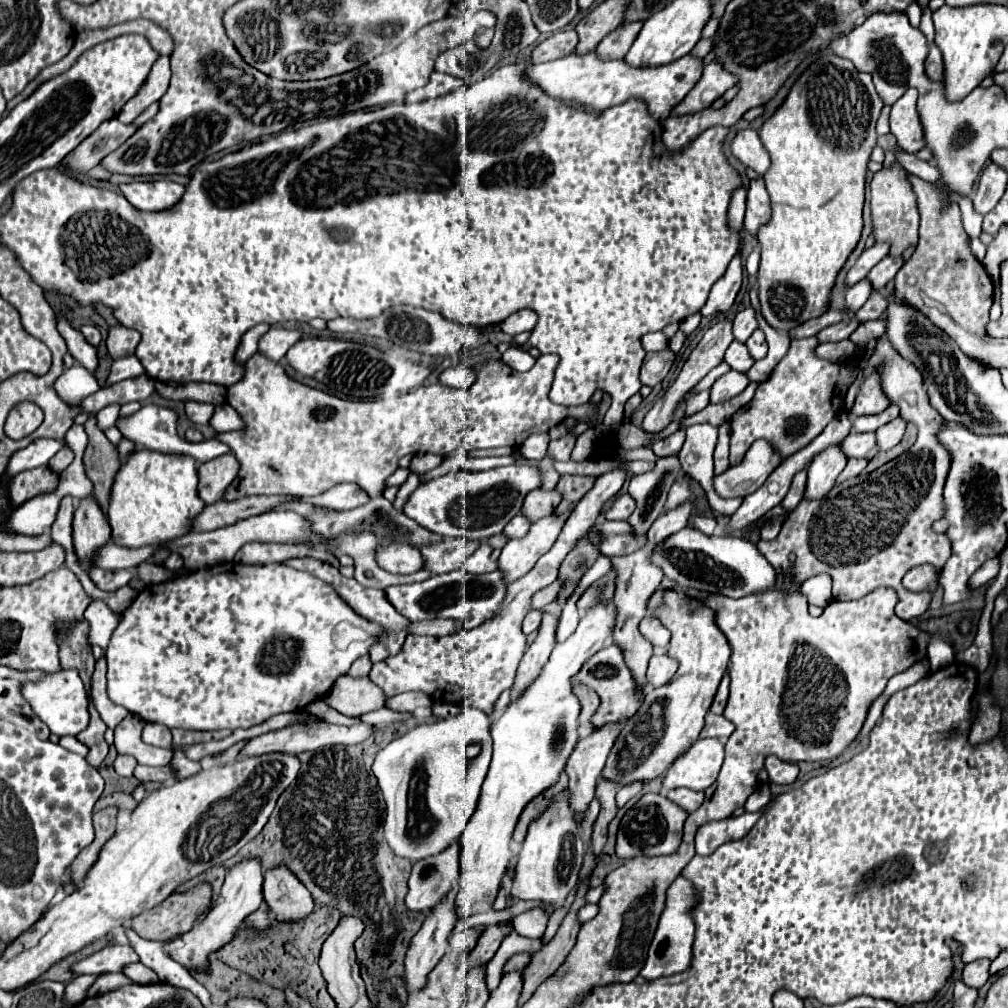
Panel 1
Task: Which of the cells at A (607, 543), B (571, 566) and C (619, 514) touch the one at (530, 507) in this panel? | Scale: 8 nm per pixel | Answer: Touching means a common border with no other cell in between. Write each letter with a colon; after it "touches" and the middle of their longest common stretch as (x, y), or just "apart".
A: apart
B: apart
C: apart

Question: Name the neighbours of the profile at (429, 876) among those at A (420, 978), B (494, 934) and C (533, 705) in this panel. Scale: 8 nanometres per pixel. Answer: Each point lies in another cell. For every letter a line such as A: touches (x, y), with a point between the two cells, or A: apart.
A: touches (439, 904)
B: apart
C: touches (457, 877)

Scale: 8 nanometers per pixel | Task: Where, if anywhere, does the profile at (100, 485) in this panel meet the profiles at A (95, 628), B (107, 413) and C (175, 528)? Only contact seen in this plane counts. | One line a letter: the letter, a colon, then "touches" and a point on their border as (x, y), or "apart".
A: apart
B: touches (98, 425)
C: touches (111, 485)

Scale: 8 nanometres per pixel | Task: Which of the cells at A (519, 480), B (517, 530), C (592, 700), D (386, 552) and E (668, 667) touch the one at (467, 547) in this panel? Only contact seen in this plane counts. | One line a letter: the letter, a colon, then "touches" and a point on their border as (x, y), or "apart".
A: touches (462, 537)
B: apart
C: apart
D: touches (422, 558)
E: apart

